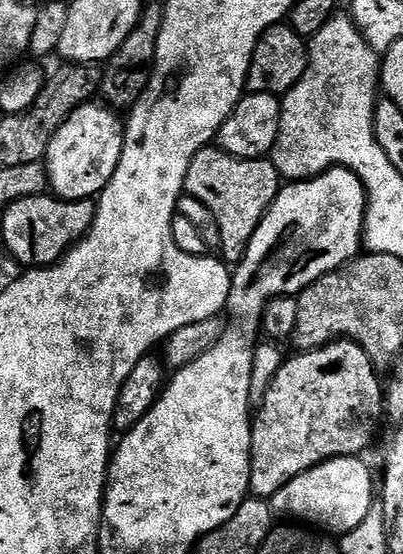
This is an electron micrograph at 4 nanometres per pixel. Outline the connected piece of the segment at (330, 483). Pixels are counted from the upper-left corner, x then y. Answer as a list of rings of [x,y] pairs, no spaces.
[[[359,456],[330,458],[328,462],[309,468],[309,472],[301,472],[301,476],[289,480],[285,488],[278,490],[269,499],[272,511],[276,515],[284,514],[287,517],[284,519],[306,524],[316,531],[344,536],[365,520],[377,498],[376,479],[375,482],[371,479],[371,470],[363,460]]]

